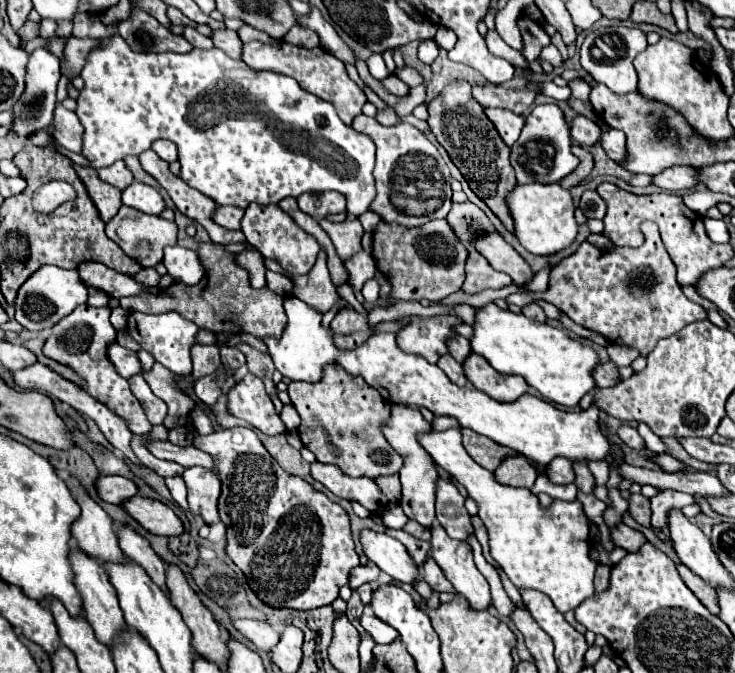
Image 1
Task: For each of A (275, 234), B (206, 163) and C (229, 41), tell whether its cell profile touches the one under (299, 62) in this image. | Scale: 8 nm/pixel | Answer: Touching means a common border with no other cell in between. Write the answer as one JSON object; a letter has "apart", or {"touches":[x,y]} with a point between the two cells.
{"A":"apart","B":{"touches":[301,87]},"C":{"touches":[242,50]}}

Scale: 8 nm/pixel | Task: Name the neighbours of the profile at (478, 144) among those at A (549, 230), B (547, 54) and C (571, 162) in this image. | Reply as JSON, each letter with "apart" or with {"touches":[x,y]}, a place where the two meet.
{"A":{"touches":[508,209]},"B":"apart","C":{"touches":[512,165]}}

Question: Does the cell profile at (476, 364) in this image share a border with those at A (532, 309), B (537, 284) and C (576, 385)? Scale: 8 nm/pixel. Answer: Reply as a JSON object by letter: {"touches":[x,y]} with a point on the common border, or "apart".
{"A":"apart","B":"apart","C":{"touches":[503,373]}}

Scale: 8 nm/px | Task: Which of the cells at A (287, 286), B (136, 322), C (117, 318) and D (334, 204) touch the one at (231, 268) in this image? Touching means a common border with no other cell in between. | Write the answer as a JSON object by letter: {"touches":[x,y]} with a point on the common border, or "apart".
{"A":{"touches":[275,292]},"B":{"touches":[167,311]},"C":{"touches":[123,308]},"D":"apart"}

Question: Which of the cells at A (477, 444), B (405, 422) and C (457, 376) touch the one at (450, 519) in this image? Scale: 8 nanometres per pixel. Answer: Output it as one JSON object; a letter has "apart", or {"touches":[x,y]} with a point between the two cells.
{"A":"apart","B":{"touches":[434,502]},"C":"apart"}

